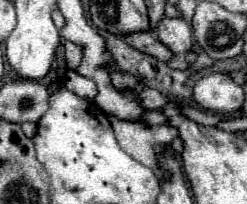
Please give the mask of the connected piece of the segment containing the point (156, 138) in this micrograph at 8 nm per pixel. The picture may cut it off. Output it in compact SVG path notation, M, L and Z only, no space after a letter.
M110 117L110 123L116 133L116 141L130 157L152 167L160 179L168 177L158 169L158 153L160 153L160 147L170 145L170 141L178 137L178 129L174 125L144 127L140 123L122 121L116 117Z

